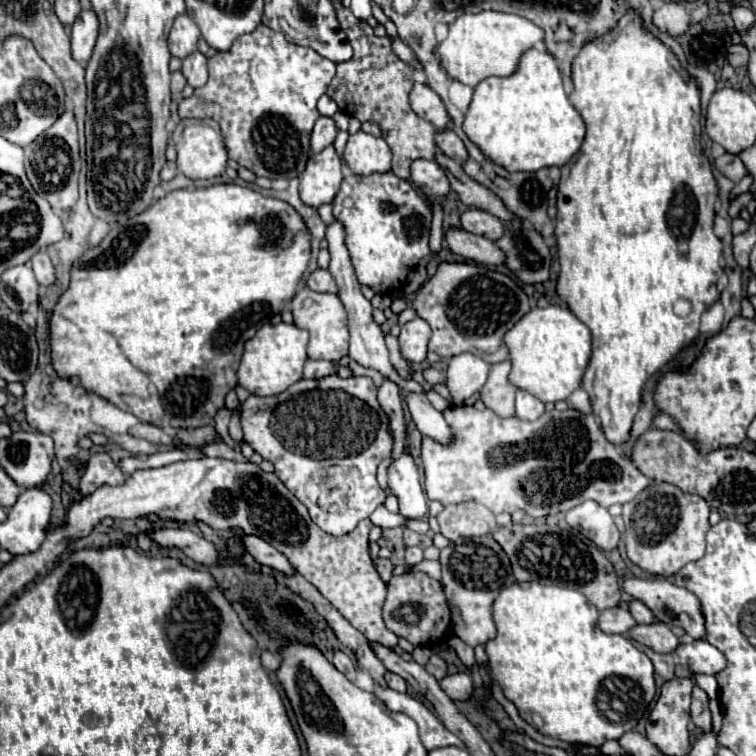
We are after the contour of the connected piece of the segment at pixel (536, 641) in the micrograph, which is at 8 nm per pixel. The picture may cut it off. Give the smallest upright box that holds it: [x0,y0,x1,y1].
[486,582,656,748]

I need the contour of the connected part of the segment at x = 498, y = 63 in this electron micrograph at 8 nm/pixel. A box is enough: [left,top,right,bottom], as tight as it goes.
[436,10,544,88]

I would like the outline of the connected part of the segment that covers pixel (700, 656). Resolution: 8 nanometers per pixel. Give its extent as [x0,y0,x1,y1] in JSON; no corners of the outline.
[676,640,726,674]

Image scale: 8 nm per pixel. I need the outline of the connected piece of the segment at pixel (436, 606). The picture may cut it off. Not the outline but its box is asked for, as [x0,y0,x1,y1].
[382,572,450,646]

